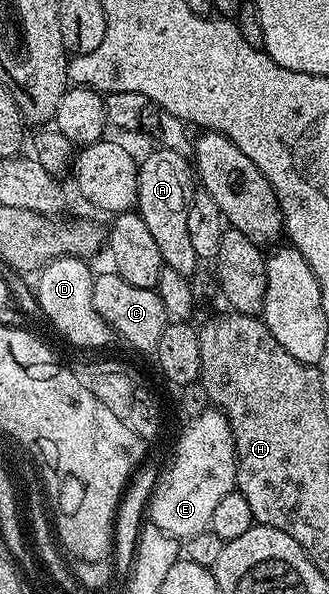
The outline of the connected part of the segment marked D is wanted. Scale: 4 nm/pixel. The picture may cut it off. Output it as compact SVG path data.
M62 257L52 259L45 267L41 267L36 279L36 299L40 302L39 314L55 319L56 326L64 331L68 338L74 341L72 347L104 347L114 332L102 317L98 317L98 309L94 309L94 293L92 280L94 271L88 268L89 264L83 259Z

